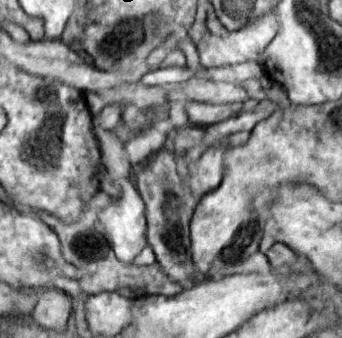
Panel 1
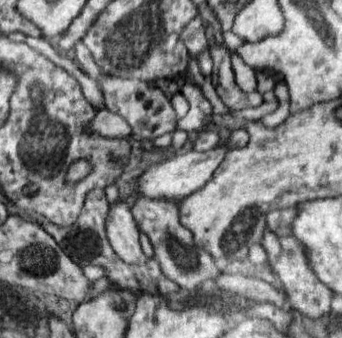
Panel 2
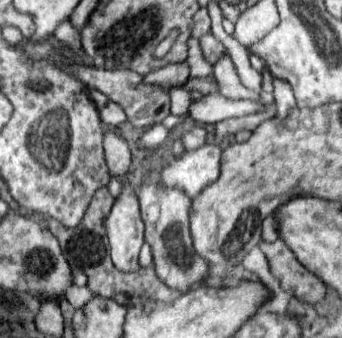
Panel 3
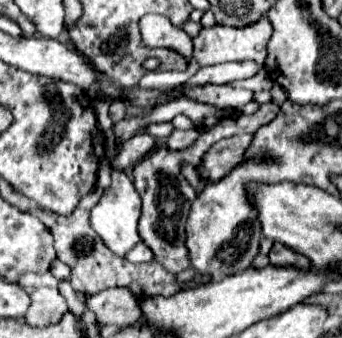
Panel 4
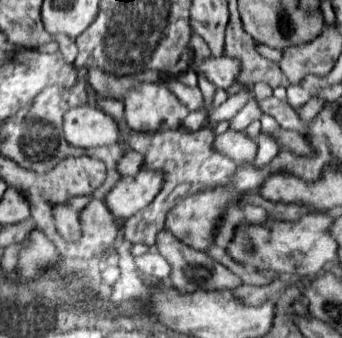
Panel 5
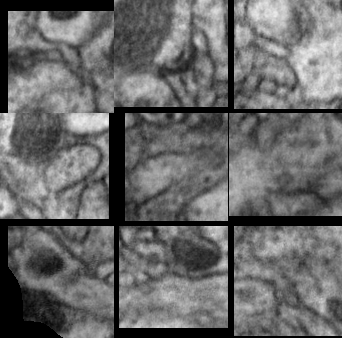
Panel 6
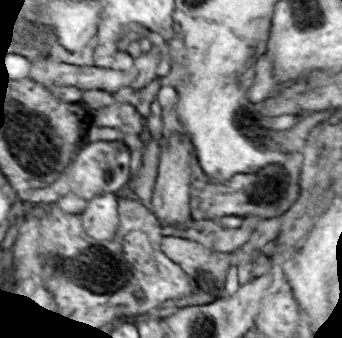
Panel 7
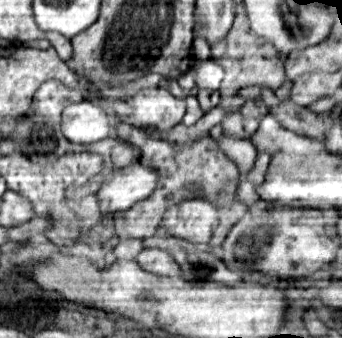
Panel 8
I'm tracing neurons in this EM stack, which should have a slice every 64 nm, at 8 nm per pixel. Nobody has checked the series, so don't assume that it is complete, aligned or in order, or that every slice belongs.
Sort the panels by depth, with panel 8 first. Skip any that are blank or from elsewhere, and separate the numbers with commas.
8, 5, 6, 7, 2, 3, 1, 4

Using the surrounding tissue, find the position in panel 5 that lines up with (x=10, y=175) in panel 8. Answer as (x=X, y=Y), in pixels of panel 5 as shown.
(x=11, y=174)

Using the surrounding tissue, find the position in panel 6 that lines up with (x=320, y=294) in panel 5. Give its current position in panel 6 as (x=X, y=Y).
(x=324, y=294)

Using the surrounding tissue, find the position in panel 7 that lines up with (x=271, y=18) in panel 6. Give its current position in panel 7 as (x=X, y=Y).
(x=79, y=23)

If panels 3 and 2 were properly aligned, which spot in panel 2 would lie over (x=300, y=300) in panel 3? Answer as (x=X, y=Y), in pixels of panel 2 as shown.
(x=305, y=306)

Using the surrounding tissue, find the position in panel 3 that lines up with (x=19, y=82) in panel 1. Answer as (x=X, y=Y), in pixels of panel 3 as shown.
(x=18, y=74)

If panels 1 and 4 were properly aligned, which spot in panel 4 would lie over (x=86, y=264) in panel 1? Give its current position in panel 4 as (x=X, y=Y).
(x=81, y=263)

